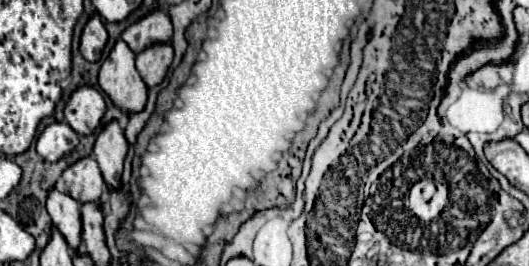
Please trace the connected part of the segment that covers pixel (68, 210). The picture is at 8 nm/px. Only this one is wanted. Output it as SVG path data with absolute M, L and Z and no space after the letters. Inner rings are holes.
M51 188L47 196L47 212L57 226L57 230L65 236L67 244L77 250L81 242L81 212L79 202L69 198L69 194L61 192L59 188Z

